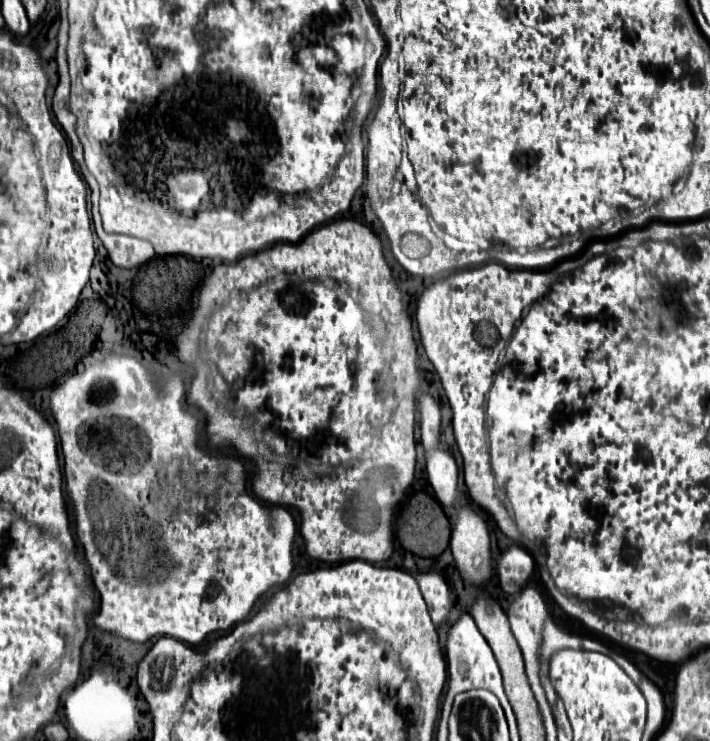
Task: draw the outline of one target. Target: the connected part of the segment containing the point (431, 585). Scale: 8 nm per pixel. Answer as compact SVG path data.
M420 574L416 576L418 584L420 584L420 590L422 590L422 596L428 604L428 612L432 616L432 622L436 626L444 624L448 614L450 614L450 608L452 608L452 600L450 600L450 592L448 592L448 586L444 582L444 578L440 574Z

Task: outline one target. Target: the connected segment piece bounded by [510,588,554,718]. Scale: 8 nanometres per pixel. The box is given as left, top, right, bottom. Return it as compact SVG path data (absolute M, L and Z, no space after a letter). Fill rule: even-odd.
M524 588L510 604L510 626L512 626L514 636L518 636L518 646L522 648L522 654L524 654L526 674L534 690L536 702L544 718L554 718L540 684L540 660L538 660L542 630L548 618L550 616L548 616L546 604L534 588Z

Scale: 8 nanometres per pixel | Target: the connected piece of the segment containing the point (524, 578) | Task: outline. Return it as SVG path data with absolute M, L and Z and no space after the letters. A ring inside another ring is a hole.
M510 546L498 558L496 572L500 578L502 590L506 594L518 594L534 572L534 560L524 548Z

